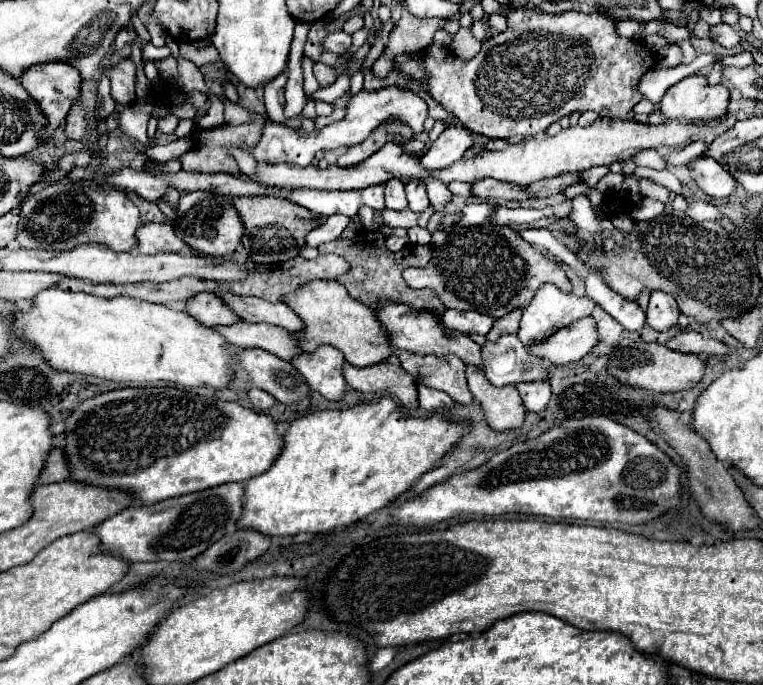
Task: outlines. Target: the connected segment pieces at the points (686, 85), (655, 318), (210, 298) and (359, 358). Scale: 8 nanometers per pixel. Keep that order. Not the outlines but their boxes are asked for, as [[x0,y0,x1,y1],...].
[[659,76,729,122],[647,292,679,332],[187,292,241,326],[283,280,393,368]]

